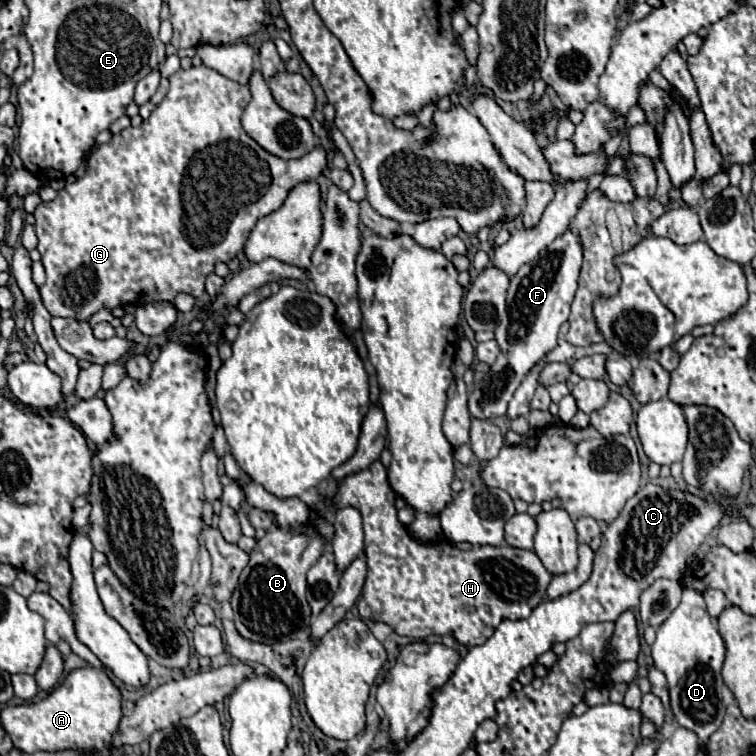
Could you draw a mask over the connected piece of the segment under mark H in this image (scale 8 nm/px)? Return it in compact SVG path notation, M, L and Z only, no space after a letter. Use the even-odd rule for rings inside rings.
M377 460L369 468L349 474L339 480L337 492L333 496L335 508L357 508L363 518L365 528L365 556L367 556L367 576L357 602L359 616L363 620L385 622L397 634L409 638L427 638L431 634L445 636L451 634L463 646L483 644L491 632L499 626L499 620L519 620L531 614L531 608L545 600L545 590L551 582L551 574L539 564L539 558L531 550L501 546L473 546L471 550L459 550L453 542L439 536L433 542L421 542L411 536L411 532L397 520L395 490L387 480L385 466Z

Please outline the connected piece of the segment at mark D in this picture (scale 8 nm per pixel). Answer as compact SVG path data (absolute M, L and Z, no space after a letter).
M683 586L679 606L657 628L655 642L651 644L651 656L655 666L667 678L675 720L679 722L679 726L691 728L699 736L701 744L707 744L709 736L719 728L725 712L725 704L721 702L721 666L725 658L725 642L713 626L711 616L707 614L701 592Z

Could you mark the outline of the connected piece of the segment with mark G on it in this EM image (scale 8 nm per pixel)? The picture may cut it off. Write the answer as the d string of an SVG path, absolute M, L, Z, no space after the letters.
M193 66L189 70L177 70L169 80L171 80L171 88L169 88L167 96L163 98L161 104L155 106L151 116L141 126L137 126L137 128L129 126L123 132L115 134L111 138L111 142L101 144L95 150L95 154L89 158L87 174L83 178L67 184L63 190L59 190L55 200L41 202L37 206L37 210L33 212L33 216L35 216L33 228L35 228L37 240L39 240L37 250L41 254L41 262L43 262L45 274L47 274L47 282L41 288L41 298L43 298L43 306L49 310L51 316L89 320L101 308L113 310L113 308L125 306L125 304L141 306L141 304L147 304L147 302L163 302L163 300L173 302L179 292L191 294L195 298L203 296L205 276L215 270L217 262L227 264L231 258L235 258L237 254L243 252L243 244L245 244L251 228L259 220L259 216L267 216L273 210L277 210L283 204L283 200L287 198L287 192L295 184L299 184L303 180L315 180L323 172L327 162L333 158L333 152L329 150L329 146L319 146L319 144L309 154L295 158L295 160L283 160L283 158L263 150L251 136L247 136L247 132L241 126L241 114L251 100L249 88L221 76L219 72L215 72L207 66Z

